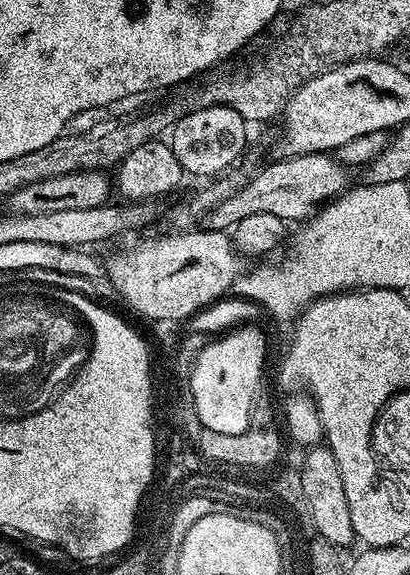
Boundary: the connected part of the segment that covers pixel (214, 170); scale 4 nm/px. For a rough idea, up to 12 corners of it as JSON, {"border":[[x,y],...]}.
{"border":[[195,106],[168,142],[183,172],[218,177],[246,147],[246,120]]}

